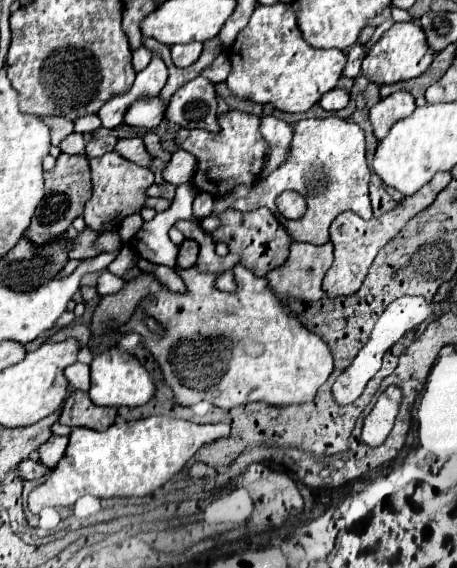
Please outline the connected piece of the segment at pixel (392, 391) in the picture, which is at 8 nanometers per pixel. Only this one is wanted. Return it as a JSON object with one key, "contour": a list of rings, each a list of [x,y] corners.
{"contour":[[[388,386],[380,396],[370,414],[364,418],[362,426],[362,440],[368,446],[380,446],[388,438],[396,414],[402,404],[402,390],[396,386]]]}

